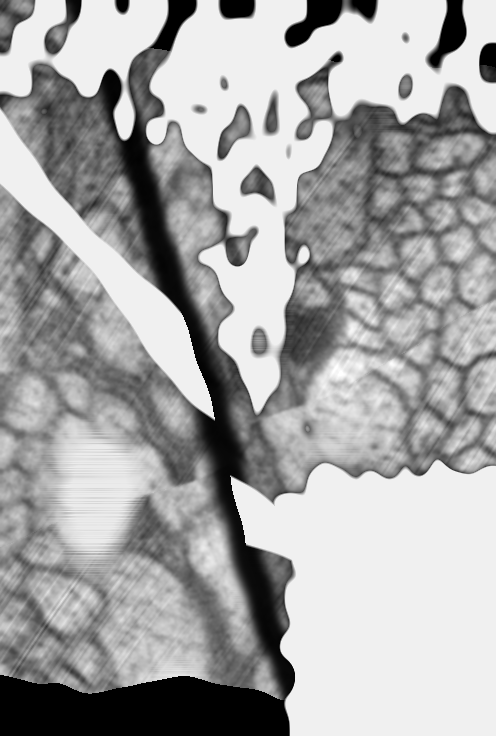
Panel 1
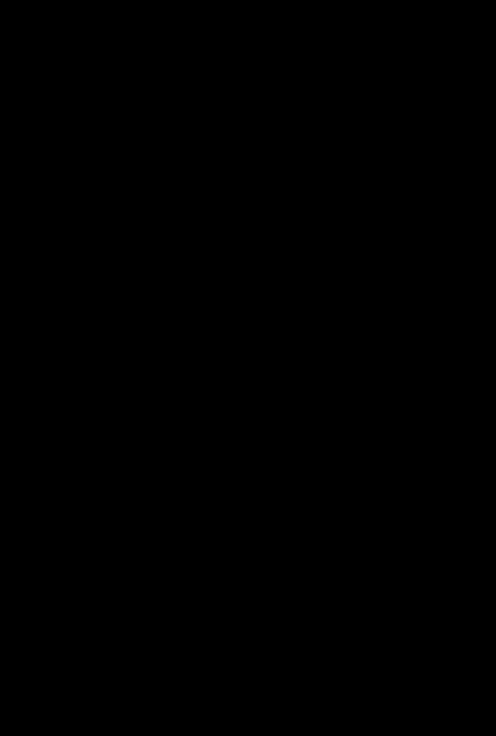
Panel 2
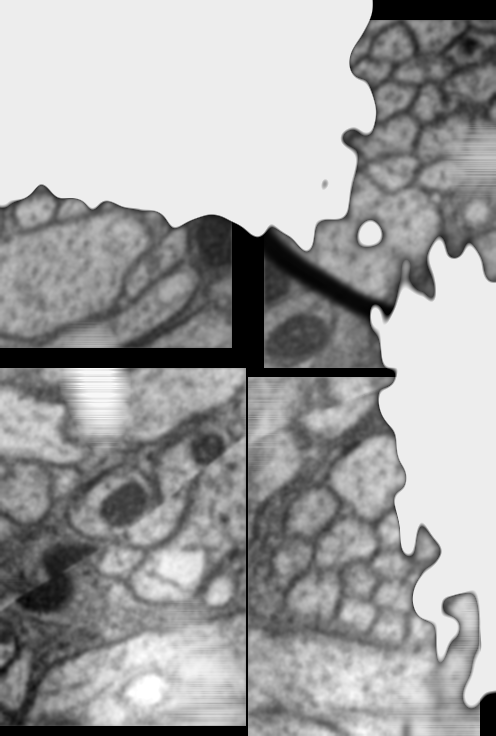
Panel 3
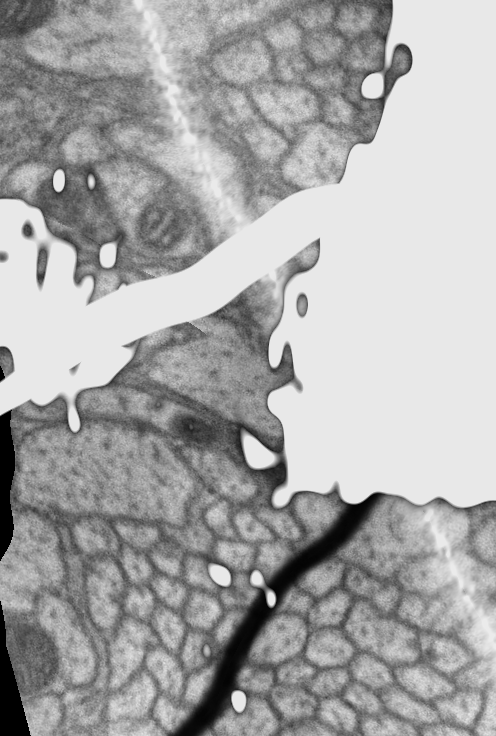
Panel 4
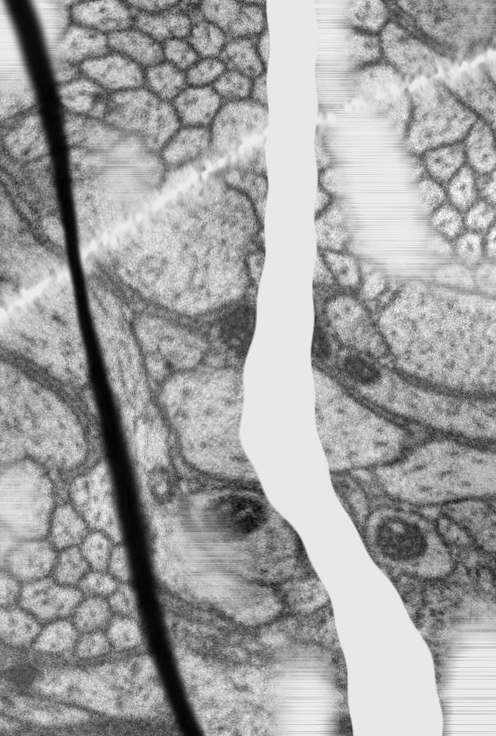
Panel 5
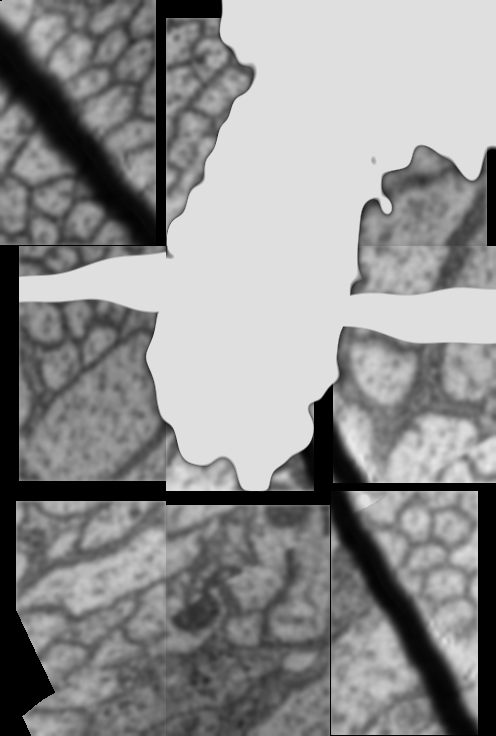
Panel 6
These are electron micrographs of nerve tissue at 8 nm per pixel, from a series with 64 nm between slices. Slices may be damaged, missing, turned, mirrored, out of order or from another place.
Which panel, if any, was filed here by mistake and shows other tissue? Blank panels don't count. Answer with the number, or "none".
none

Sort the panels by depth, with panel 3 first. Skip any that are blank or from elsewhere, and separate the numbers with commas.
3, 1, 6, 5, 4

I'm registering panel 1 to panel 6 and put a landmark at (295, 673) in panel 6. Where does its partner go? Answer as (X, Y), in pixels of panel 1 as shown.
(32, 233)

